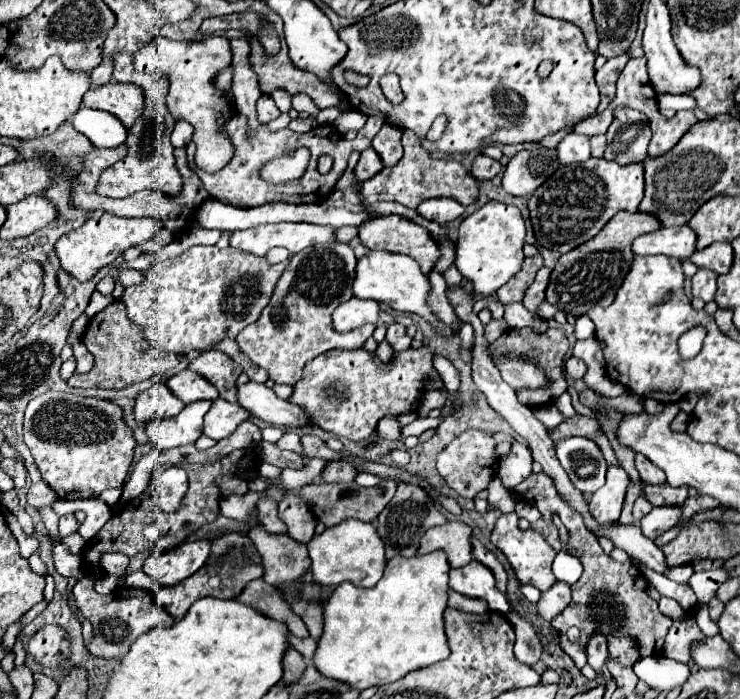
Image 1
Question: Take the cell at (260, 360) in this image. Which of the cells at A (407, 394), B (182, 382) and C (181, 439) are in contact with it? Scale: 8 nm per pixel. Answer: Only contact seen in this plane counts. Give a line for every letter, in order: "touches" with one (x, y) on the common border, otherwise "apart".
A: touches (318, 356)
B: apart
C: apart

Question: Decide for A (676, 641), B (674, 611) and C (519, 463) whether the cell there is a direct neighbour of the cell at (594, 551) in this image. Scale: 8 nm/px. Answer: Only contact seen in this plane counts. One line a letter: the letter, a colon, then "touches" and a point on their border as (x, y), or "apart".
A: touches (665, 637)
B: touches (663, 613)
C: touches (523, 480)

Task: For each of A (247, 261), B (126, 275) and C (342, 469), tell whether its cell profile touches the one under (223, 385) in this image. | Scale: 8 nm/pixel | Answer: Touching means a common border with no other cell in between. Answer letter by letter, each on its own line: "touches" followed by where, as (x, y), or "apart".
A: touches (203, 350)
B: apart
C: apart

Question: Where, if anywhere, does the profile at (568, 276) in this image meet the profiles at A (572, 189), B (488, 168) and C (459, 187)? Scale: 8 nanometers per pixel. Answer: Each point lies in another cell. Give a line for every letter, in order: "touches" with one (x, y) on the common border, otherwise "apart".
A: touches (599, 230)
B: apart
C: apart

